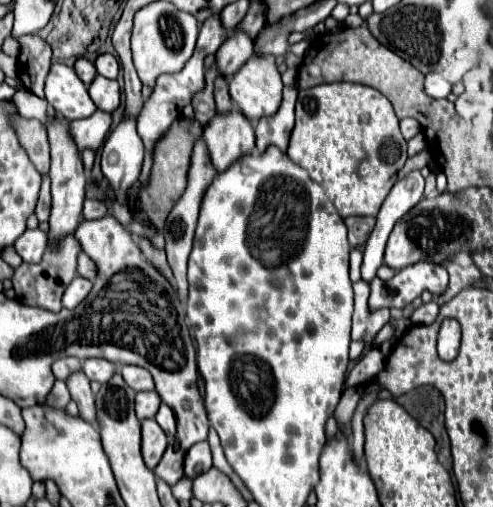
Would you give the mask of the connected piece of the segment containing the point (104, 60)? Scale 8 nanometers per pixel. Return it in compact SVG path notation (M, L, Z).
M103 53L95 59L95 69L97 69L97 75L103 75L107 79L117 79L119 75L119 63L109 53Z

